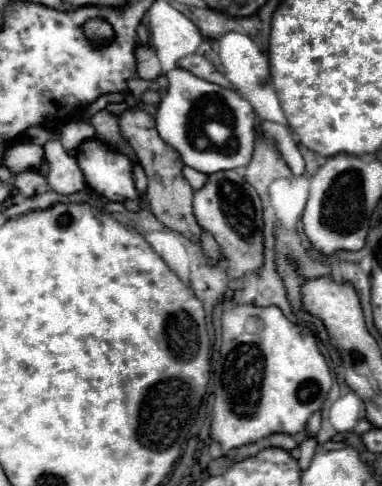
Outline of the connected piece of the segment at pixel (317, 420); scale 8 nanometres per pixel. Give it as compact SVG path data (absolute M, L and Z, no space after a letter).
M315 412L311 418L309 418L309 422L307 422L307 428L305 428L305 432L301 432L301 434L297 434L297 442L301 442L305 436L315 436L317 432L319 432L319 428L321 428L321 412Z

